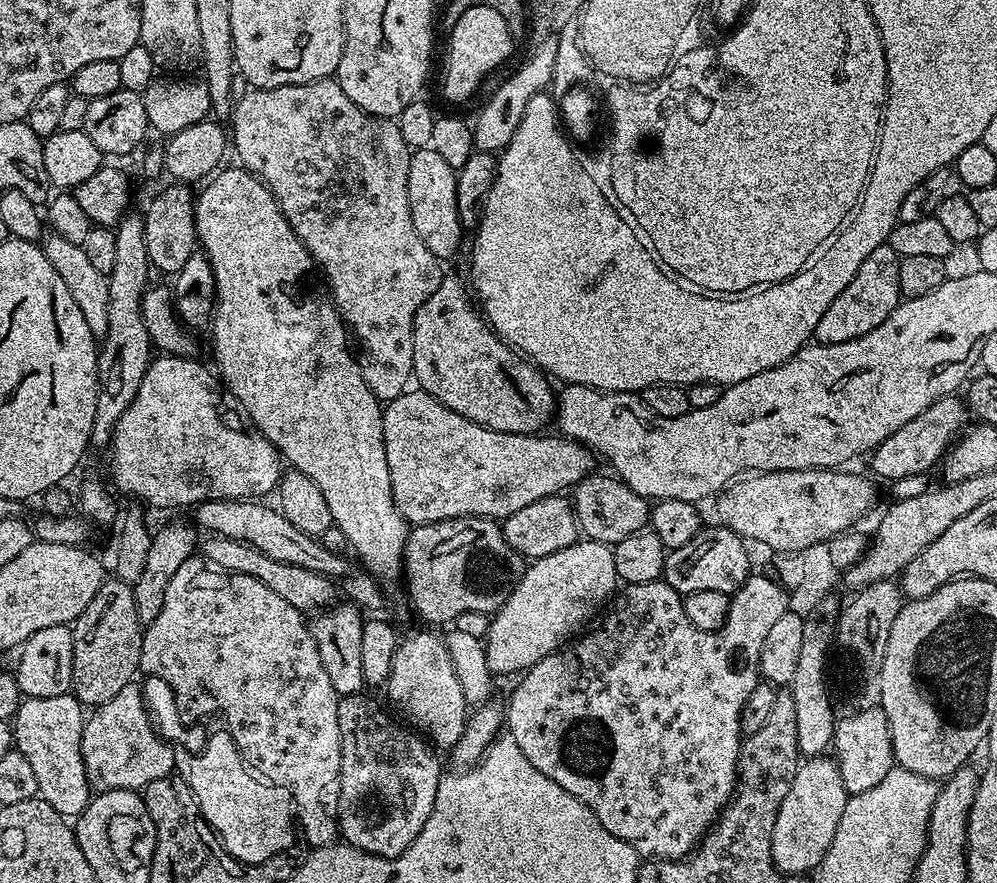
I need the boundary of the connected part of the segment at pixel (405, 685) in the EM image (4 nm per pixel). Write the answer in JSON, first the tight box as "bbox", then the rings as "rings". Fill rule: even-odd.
{"bbox":[384,630,468,750],"rings":[[[424,630],[428,632],[420,632],[404,639],[397,645],[394,654],[394,661],[391,662],[391,670],[388,675],[388,681],[384,685],[385,691],[388,691],[389,698],[402,710],[403,714],[410,720],[408,721],[417,731],[420,731],[435,747],[442,747],[444,750],[450,750],[457,744],[458,739],[462,736],[462,730],[465,729],[465,722],[468,717],[468,705],[465,700],[464,692],[458,682],[456,672],[454,672],[454,666],[452,666],[452,660],[450,660],[450,654],[448,654],[445,641],[439,636],[439,638],[430,633],[433,631]]]}

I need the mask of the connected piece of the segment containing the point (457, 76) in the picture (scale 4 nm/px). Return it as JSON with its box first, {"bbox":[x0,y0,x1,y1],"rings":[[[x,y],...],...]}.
{"bbox":[444,6,514,100],"rings":[[[470,6],[458,22],[447,33],[448,49],[444,52],[444,96],[448,100],[468,100],[480,88],[480,83],[491,74],[495,68],[500,68],[512,56],[514,38],[510,34],[510,26],[502,19],[498,10],[490,10],[490,6]]]}

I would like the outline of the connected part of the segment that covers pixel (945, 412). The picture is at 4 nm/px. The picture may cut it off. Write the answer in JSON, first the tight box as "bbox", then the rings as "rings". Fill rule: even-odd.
{"bbox":[872,395,970,482],"rings":[[[959,395],[944,396],[938,402],[931,404],[918,418],[910,418],[906,426],[894,430],[890,438],[883,440],[879,446],[872,449],[873,477],[881,476],[885,482],[907,478],[909,474],[928,474],[931,468],[943,461],[946,453],[956,443],[958,437],[965,431],[970,420],[968,405]]]}

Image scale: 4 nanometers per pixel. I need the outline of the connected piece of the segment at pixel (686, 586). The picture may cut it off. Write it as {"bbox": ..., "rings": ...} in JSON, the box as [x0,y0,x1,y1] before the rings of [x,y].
{"bbox":[662,526,753,594],"rings":[[[723,526],[715,527],[701,527],[699,534],[686,542],[686,546],[673,548],[665,555],[662,579],[675,592],[687,594],[694,590],[722,590],[731,594],[748,580],[753,571],[752,564],[748,561],[749,545],[738,533]]]}

